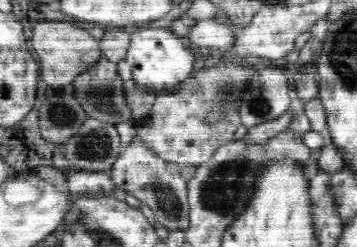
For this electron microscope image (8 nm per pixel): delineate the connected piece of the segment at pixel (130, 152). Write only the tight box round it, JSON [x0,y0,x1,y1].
[109,137,190,231]

